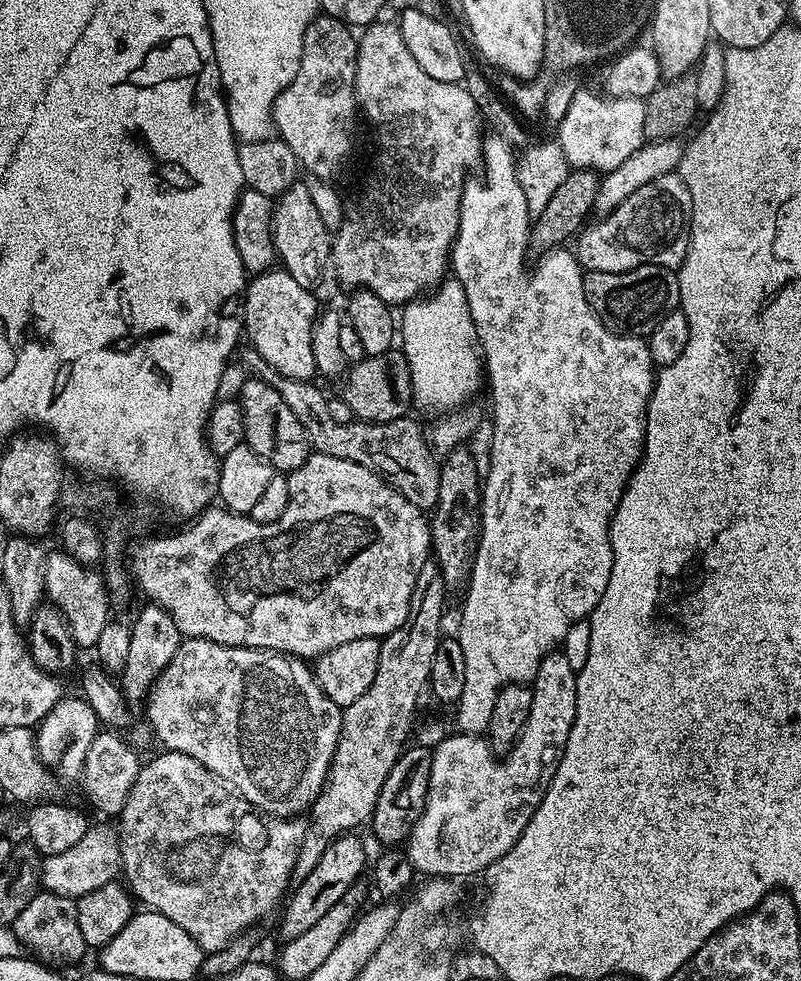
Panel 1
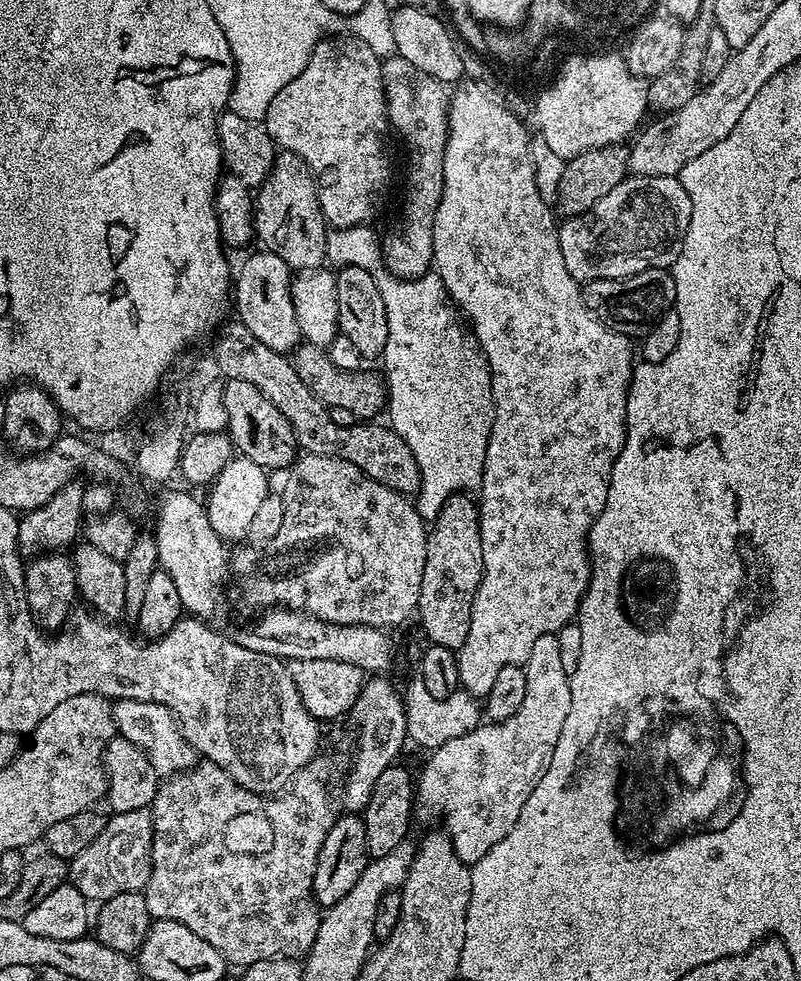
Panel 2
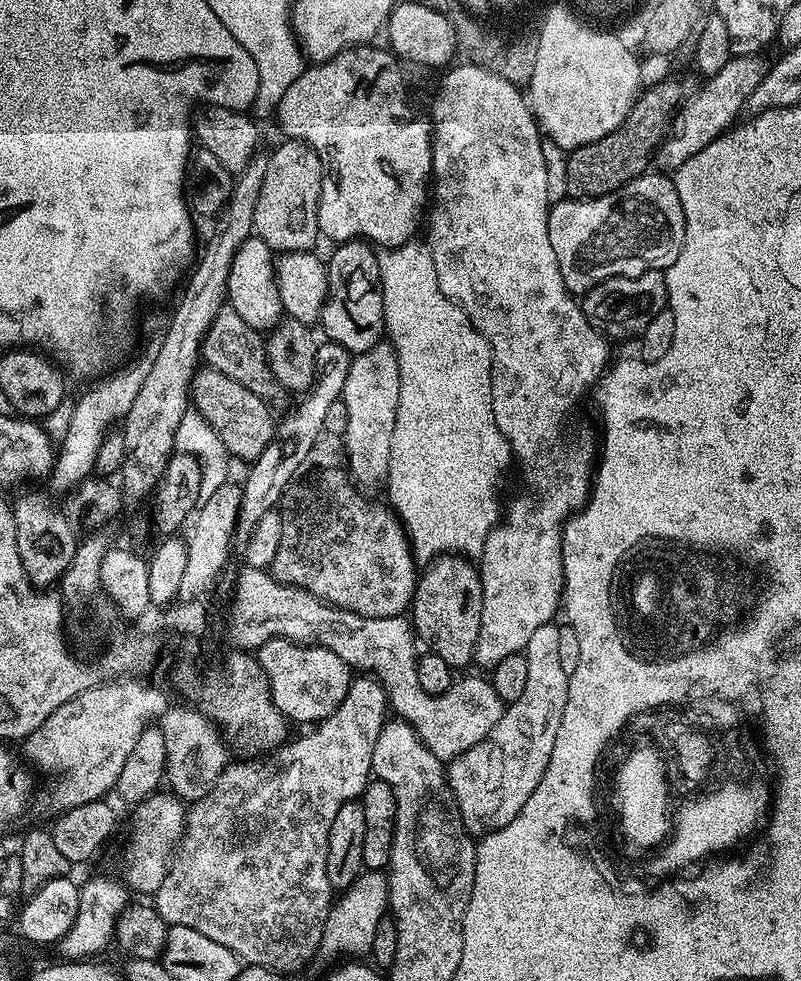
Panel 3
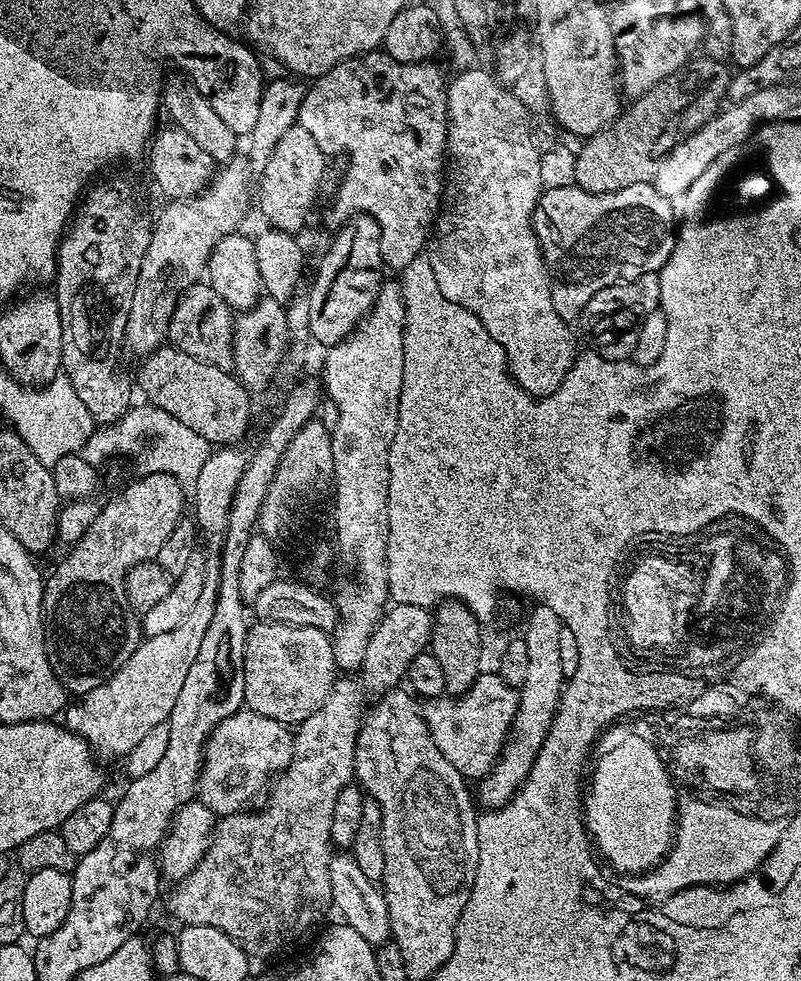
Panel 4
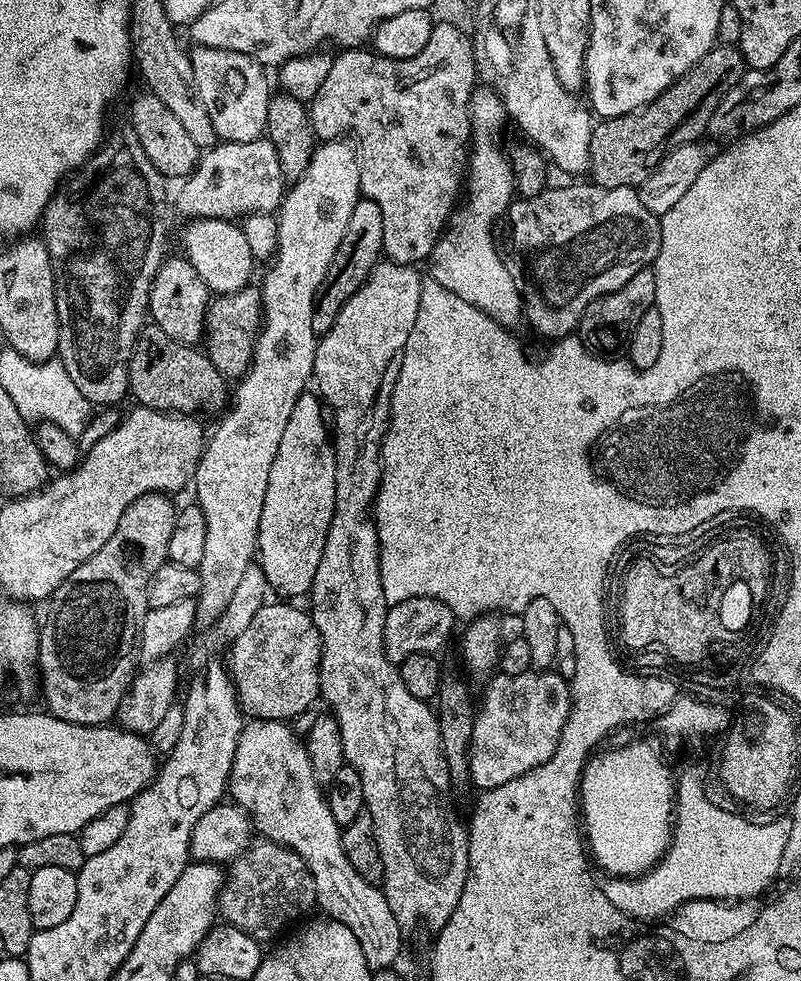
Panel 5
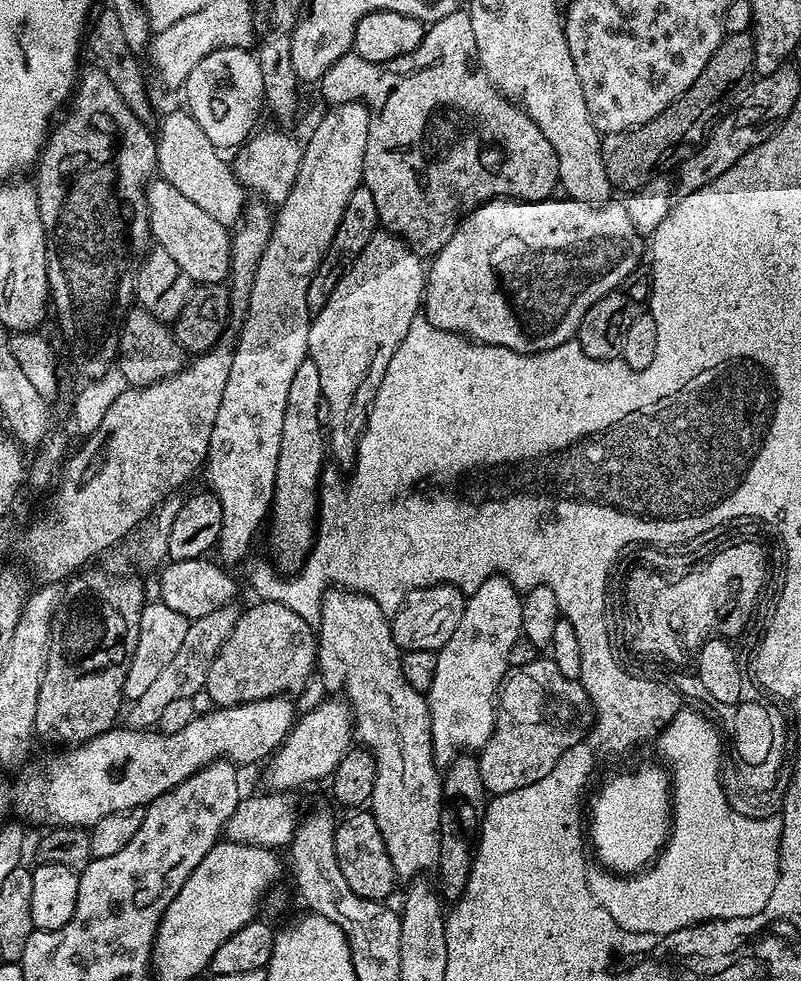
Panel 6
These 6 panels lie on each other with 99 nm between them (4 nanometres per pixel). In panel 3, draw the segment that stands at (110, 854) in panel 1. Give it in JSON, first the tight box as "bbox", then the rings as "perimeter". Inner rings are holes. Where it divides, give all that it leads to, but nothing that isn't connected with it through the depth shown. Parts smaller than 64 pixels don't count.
{"bbox":[122,790,185,894],"perimeter":[[[157,790],[135,805],[136,817],[128,832],[128,845],[124,848],[124,873],[122,879],[133,893],[154,894],[168,873],[168,865],[176,845],[184,833],[185,801],[168,790]]]}

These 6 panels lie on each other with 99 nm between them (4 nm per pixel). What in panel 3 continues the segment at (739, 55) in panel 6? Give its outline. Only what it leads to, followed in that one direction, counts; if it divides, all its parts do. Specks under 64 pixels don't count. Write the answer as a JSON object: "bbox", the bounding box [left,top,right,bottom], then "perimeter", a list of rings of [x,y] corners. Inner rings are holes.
{"bbox":[566,75,698,198],"perimeter":[[[695,75],[692,76],[672,76],[669,80],[660,80],[657,84],[650,85],[649,88],[647,85],[637,96],[630,114],[626,114],[618,130],[610,130],[610,134],[606,134],[606,138],[598,138],[598,142],[571,149],[567,153],[566,162],[567,195],[572,198],[605,196],[618,190],[623,184],[629,184],[637,176],[645,175],[656,149],[665,136],[669,135],[677,112],[684,101],[696,93],[698,80]]]}

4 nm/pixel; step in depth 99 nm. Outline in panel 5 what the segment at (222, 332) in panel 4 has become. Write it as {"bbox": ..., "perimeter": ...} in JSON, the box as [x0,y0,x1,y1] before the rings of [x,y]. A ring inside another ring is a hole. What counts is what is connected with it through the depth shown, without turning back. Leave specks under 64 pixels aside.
{"bbox":[147,254,209,346],"perimeter":[[[176,254],[173,260],[172,257],[165,259],[152,279],[147,315],[151,323],[166,330],[170,338],[196,346],[204,338],[204,319],[208,313],[209,299],[208,287],[206,282],[202,282],[202,278],[198,278],[198,270],[194,270],[194,266],[190,266],[183,255]]]}

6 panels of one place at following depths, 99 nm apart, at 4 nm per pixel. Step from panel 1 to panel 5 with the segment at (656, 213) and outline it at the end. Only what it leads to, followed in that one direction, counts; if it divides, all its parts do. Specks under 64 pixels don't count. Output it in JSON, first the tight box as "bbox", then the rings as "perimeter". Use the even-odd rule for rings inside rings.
{"bbox":[506,182,662,342],"perimeter":[[[569,182],[562,188],[545,187],[543,192],[537,196],[513,199],[508,205],[506,221],[508,228],[516,235],[516,252],[524,259],[524,264],[528,267],[528,281],[523,281],[522,295],[524,297],[524,316],[532,323],[532,328],[540,336],[549,336],[549,341],[555,342],[563,337],[571,336],[577,331],[580,315],[599,296],[605,296],[608,292],[618,290],[634,278],[634,274],[641,272],[643,268],[655,265],[656,256],[660,253],[662,246],[662,234],[660,233],[660,217],[654,215],[646,206],[642,206],[640,194],[636,188],[599,188],[597,184],[591,182]]]}

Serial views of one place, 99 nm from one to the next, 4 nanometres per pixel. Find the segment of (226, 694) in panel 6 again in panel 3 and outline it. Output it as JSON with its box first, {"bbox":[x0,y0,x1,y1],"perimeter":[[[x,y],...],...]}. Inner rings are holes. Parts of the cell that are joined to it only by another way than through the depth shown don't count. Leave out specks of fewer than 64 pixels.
{"bbox":[254,638,354,726],"perimeter":[[[282,638],[267,640],[254,655],[268,679],[268,689],[274,706],[289,721],[297,720],[304,726],[312,726],[326,719],[346,698],[348,688],[354,679],[353,669],[349,668],[338,654],[311,644],[295,644]]]}

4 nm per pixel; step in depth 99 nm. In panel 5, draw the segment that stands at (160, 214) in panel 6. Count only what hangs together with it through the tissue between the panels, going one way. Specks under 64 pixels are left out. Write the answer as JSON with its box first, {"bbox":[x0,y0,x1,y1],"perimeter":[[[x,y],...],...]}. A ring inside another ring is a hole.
{"bbox":[184,218,254,296],"perimeter":[[[192,218],[184,228],[185,260],[198,270],[198,278],[206,282],[209,293],[225,296],[231,292],[240,292],[249,287],[252,276],[254,257],[250,250],[250,242],[246,242],[246,234],[239,223],[232,220],[210,220],[207,218]]]}

